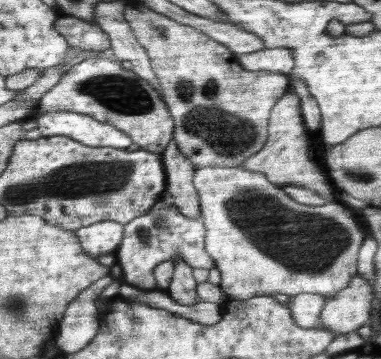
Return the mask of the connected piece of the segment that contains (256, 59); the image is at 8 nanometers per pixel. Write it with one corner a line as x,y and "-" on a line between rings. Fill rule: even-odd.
268,48
237,57
239,65
248,71
273,71
289,74
295,66
291,48

